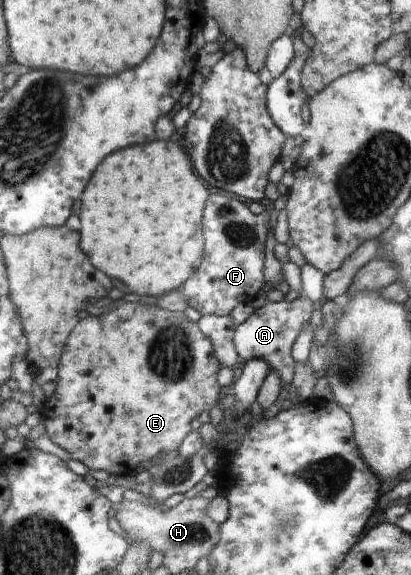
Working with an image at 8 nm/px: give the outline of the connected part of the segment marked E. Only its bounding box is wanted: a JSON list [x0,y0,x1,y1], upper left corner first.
[40,302,221,476]

